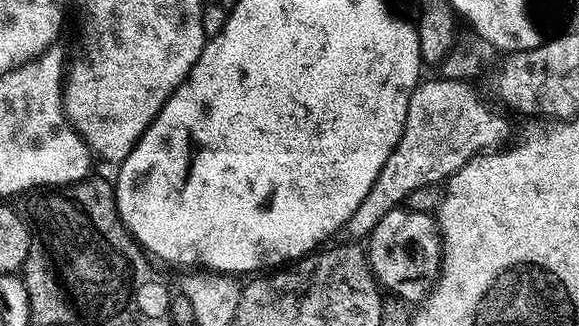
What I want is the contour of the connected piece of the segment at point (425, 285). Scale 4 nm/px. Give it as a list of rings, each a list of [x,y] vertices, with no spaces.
[[[397,209],[386,213],[367,240],[366,250],[372,274],[389,296],[408,305],[420,305],[432,294],[440,277],[444,244],[440,224],[429,212]]]

